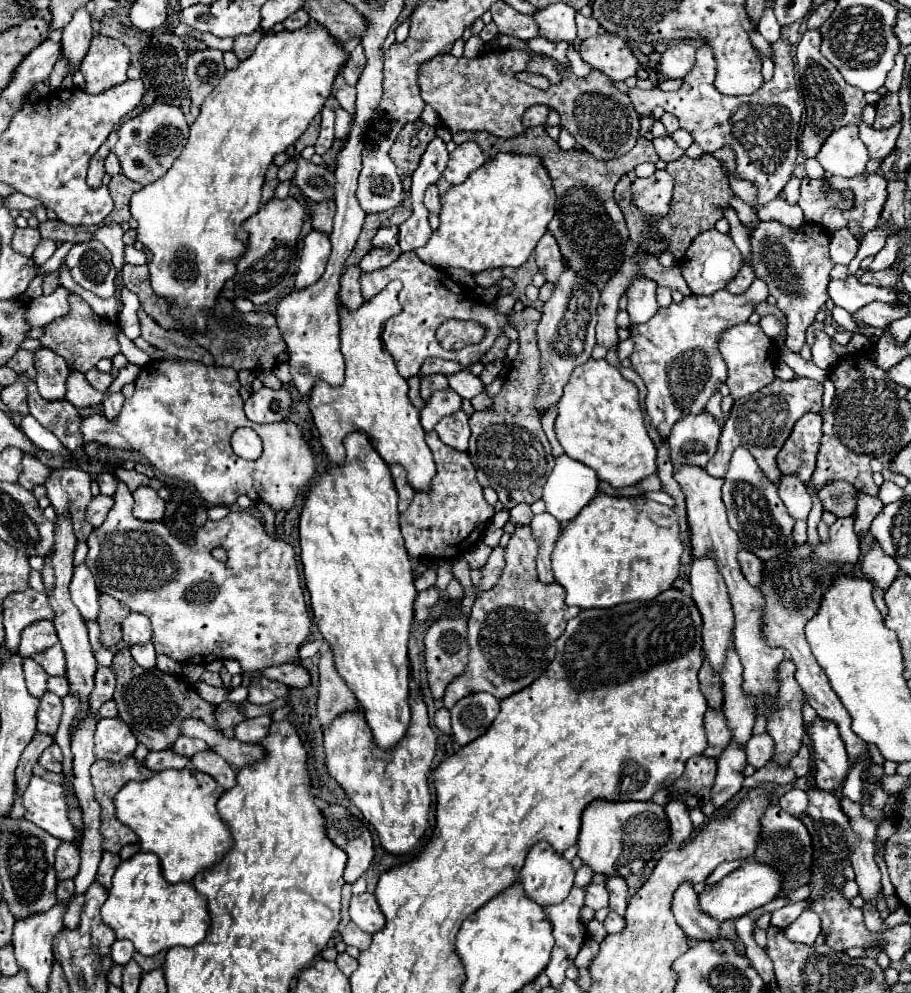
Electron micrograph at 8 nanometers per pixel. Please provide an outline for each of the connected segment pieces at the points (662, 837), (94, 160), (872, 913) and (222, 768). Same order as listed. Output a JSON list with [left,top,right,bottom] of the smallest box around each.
[[577,801,671,877],[87,143,109,189],[865,909,883,931],[191,751,237,789]]

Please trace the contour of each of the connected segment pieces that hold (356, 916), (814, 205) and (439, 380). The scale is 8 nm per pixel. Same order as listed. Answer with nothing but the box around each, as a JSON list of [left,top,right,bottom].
[[349,893,385,935],[799,177,853,223],[421,375,447,403]]

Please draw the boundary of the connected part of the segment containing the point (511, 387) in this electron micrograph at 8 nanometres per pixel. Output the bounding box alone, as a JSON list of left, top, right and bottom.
[469,307,555,509]

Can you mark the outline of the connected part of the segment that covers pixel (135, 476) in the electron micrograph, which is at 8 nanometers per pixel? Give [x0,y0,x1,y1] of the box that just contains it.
[115,467,149,491]

